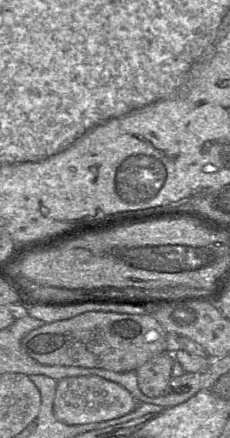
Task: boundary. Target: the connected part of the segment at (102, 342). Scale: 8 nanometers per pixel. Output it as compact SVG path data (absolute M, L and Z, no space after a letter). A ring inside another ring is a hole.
M89 311L69 319L45 323L25 335L21 344L30 357L44 365L80 366L126 372L137 370L150 358L167 351L167 333L162 325L149 314Z

